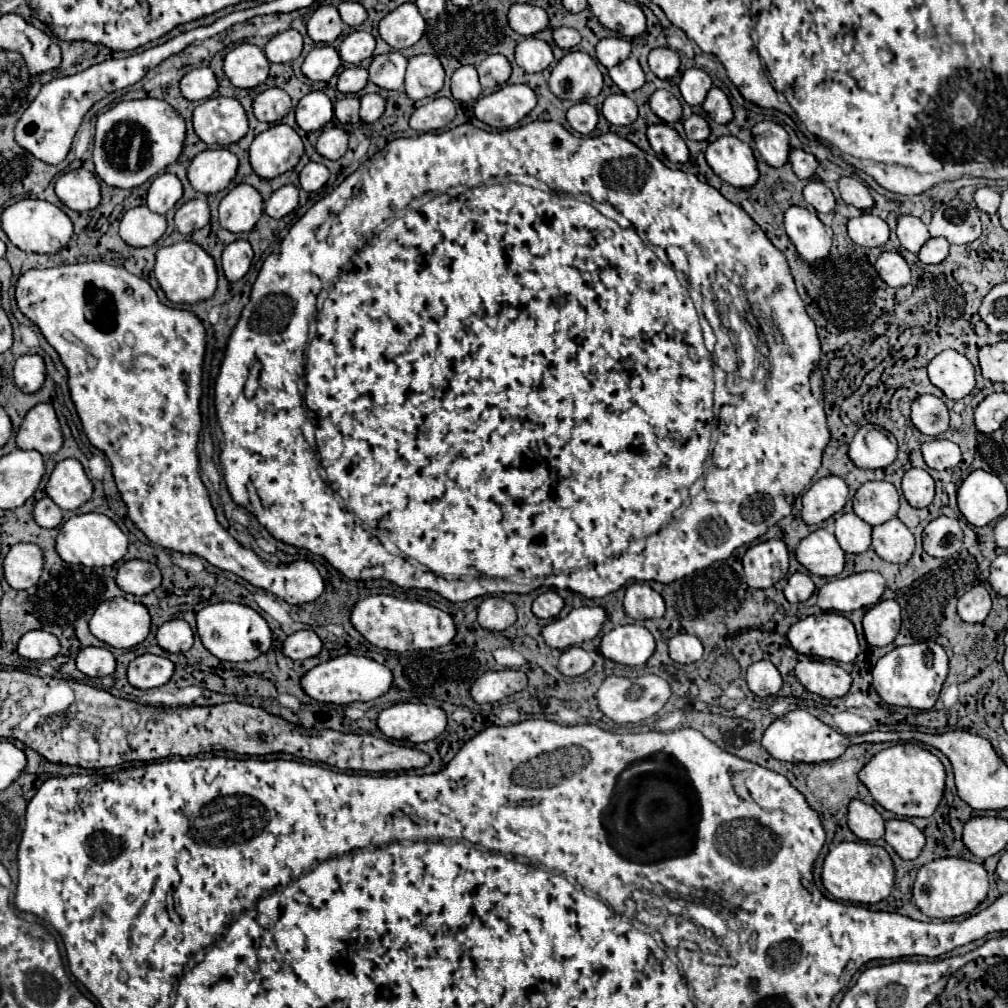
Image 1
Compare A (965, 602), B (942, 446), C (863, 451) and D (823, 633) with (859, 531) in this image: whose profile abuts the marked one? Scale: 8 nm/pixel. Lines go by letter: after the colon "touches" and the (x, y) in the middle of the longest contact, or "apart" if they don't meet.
A: apart
B: apart
C: apart
D: apart

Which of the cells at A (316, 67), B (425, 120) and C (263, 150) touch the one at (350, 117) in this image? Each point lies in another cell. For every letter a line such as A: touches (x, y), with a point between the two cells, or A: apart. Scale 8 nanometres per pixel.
A: apart
B: apart
C: apart

